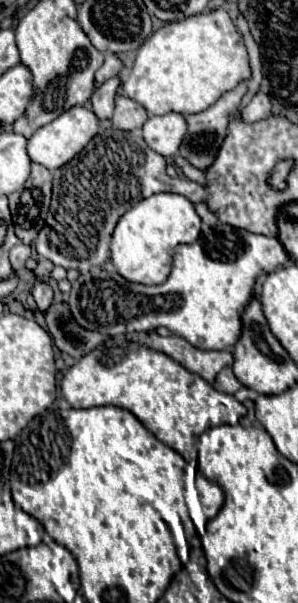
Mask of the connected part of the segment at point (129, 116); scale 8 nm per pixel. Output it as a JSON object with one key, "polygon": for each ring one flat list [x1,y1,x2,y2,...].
{"polygon":[[116,95,116,107,114,107,114,117,112,123,122,129,122,131,130,131,130,129,138,129,144,125,144,121,148,119,148,113,142,105,138,105,136,101,124,97,124,95]]}

